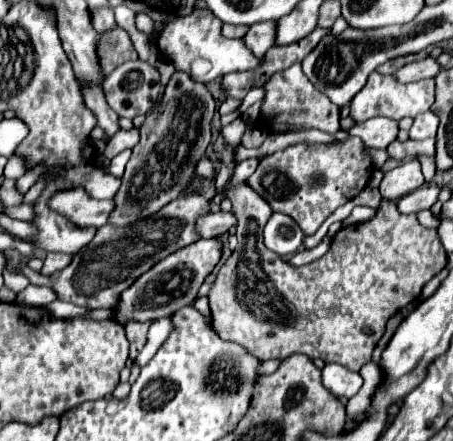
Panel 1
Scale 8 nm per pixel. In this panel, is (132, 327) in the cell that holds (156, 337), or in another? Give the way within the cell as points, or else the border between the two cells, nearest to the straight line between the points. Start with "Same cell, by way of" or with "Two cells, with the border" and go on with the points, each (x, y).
Two cells, with the border (132, 364), (134, 362), (134, 359), (136, 359), (136, 357), (142, 352), (142, 349), (146, 344), (147, 332), (150, 328), (151, 322)

